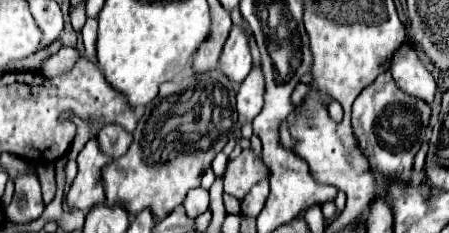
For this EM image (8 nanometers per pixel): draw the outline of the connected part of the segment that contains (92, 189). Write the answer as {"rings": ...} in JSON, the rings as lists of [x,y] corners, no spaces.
{"rings":[[[89,140],[77,156],[79,174],[71,184],[65,202],[71,210],[83,210],[85,214],[105,202],[105,192],[101,184],[101,168],[109,162],[109,158],[99,150],[97,140]]]}

